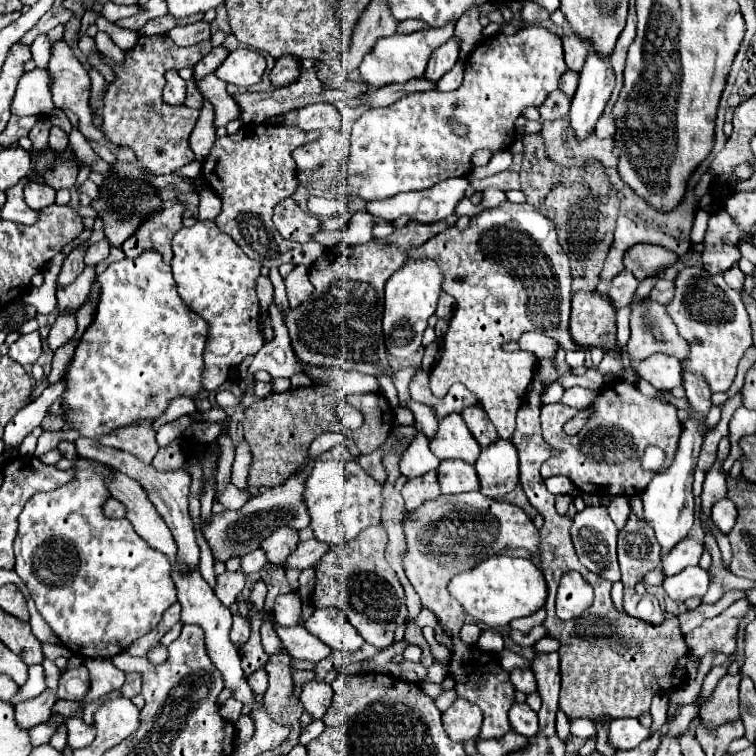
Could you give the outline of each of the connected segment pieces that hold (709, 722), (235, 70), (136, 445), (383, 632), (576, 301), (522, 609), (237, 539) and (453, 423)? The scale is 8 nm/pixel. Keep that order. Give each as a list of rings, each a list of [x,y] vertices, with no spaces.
[[[723,676],[713,694],[701,706],[699,718],[707,730],[715,730],[727,722],[741,718],[739,712],[739,676]]]
[[[239,48],[225,58],[225,62],[215,70],[215,76],[229,84],[251,86],[261,80],[263,72],[265,58],[251,48]]]
[[[141,422],[141,424],[129,426],[129,428],[117,430],[109,436],[103,436],[99,442],[125,450],[125,452],[131,452],[133,456],[137,456],[141,462],[147,462],[147,464],[151,464],[153,456],[159,450],[151,422]]]
[[[369,526],[353,542],[337,546],[337,580],[313,590],[313,606],[339,608],[353,628],[375,648],[389,648],[397,626],[407,622],[407,606],[403,586],[385,560],[387,532],[383,526]]]
[[[577,292],[573,296],[571,306],[571,322],[569,330],[573,340],[579,346],[597,346],[597,348],[613,348],[615,346],[615,314],[613,306],[609,306],[609,298],[605,294],[593,292]]]
[[[493,556],[473,570],[455,574],[447,584],[447,590],[477,624],[485,624],[489,628],[507,626],[513,618],[537,612],[543,608],[547,598],[547,586],[541,570],[527,558],[509,556]]]
[[[307,458],[307,462],[293,472],[285,484],[269,488],[267,492],[253,496],[243,508],[233,510],[233,512],[223,512],[223,514],[213,514],[211,522],[207,526],[201,524],[203,528],[203,536],[209,542],[213,556],[221,562],[233,558],[233,556],[243,556],[255,548],[259,548],[259,544],[273,532],[277,530],[277,526],[289,526],[293,530],[301,530],[305,526],[309,526],[309,510],[305,510],[305,500],[303,500],[303,492],[305,492],[305,478],[309,478],[309,470],[313,468],[315,458]]]
[[[449,414],[439,422],[437,434],[429,440],[429,448],[439,460],[445,458],[459,458],[469,464],[475,464],[481,446],[467,430],[461,414]]]

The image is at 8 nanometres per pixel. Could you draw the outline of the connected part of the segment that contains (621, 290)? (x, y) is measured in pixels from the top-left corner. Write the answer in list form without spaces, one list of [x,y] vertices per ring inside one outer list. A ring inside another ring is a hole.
[[[623,270],[611,280],[611,288],[607,290],[607,296],[611,298],[615,308],[623,308],[631,302],[637,288],[639,288],[639,280],[633,278],[633,274],[629,274],[627,270]]]

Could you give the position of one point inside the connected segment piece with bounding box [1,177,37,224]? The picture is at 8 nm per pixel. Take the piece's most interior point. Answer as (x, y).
(14, 209)

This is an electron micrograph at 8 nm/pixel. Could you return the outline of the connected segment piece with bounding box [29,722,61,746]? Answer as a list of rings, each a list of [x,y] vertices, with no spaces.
[[[39,724],[39,726],[35,726],[35,728],[31,728],[29,730],[29,736],[31,736],[31,744],[33,746],[39,746],[39,744],[47,744],[49,740],[51,740],[51,736],[53,736],[53,732],[57,732],[57,728],[59,728],[61,724]]]

